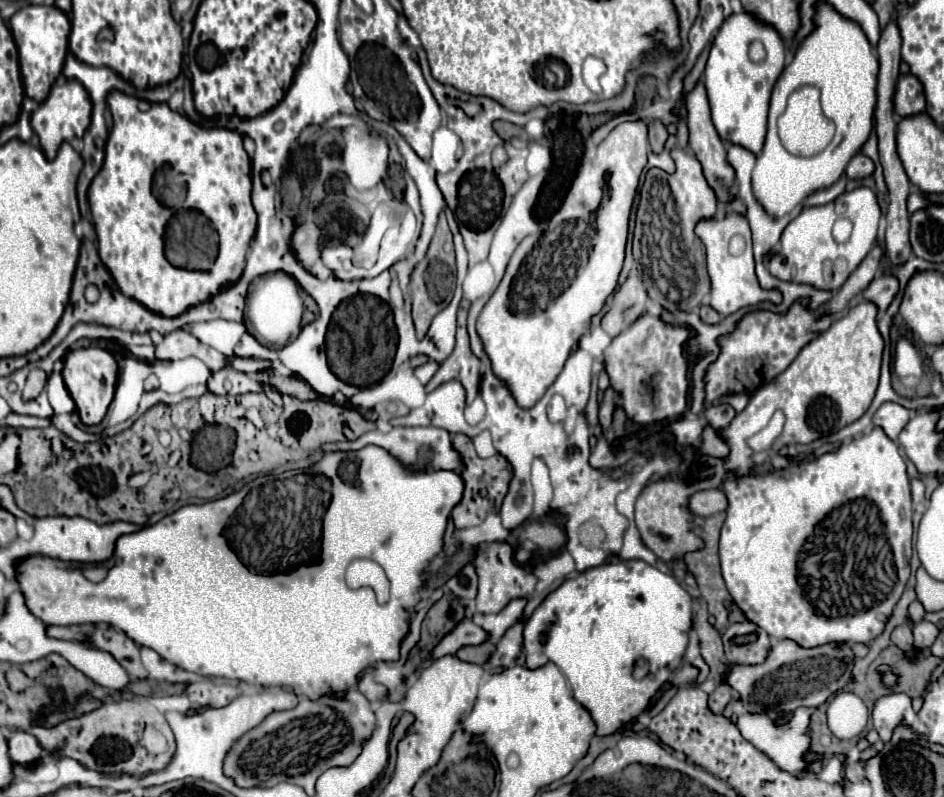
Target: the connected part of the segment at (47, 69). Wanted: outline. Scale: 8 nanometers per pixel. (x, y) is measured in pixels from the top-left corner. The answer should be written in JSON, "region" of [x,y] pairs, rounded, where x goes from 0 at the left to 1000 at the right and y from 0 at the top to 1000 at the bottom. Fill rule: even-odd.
{"region":[[[32,6],[21,11],[17,19],[13,19],[11,36],[21,64],[21,89],[23,89],[25,117],[32,124],[44,129],[47,122],[51,122],[51,114],[57,107],[59,97],[66,92],[68,72],[72,66],[74,26],[70,16],[66,16],[61,9]]]}

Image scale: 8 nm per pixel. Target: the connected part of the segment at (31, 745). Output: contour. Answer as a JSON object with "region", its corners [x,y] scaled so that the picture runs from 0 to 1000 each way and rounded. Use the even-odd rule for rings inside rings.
{"region":[[[13,917],[13,925],[8,925],[8,940],[13,955],[23,960],[36,960],[44,947],[44,937],[38,925],[28,917]]]}

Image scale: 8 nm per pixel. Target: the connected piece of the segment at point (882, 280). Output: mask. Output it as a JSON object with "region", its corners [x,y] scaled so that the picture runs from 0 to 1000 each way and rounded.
{"region":[[[934,345],[934,348],[924,350],[924,355],[913,365],[913,373],[917,378],[924,378],[932,388],[932,393],[936,393],[945,378],[945,373],[949,370],[949,365],[951,365],[951,353],[947,348]]]}

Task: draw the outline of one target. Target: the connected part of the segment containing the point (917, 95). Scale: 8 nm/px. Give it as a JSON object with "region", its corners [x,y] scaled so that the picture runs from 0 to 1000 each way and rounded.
{"region":[[[956,94],[949,107],[947,137],[951,144],[972,144],[981,137],[981,122],[975,102],[968,94]]]}

